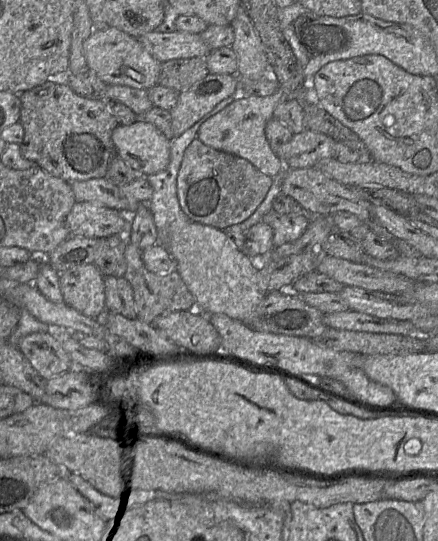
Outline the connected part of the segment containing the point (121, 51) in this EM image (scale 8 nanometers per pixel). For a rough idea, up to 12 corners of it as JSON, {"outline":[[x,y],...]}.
{"outline":[[115,27],[83,44],[87,67],[107,85],[150,89],[160,62]]}

